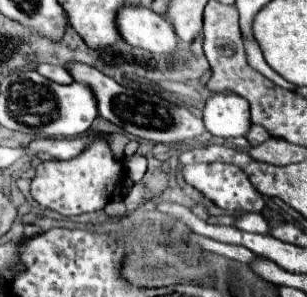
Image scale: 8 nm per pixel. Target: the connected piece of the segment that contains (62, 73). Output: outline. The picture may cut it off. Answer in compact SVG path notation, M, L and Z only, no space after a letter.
M43 63L43 65L37 67L37 71L43 77L47 77L47 79L51 79L55 83L71 83L73 81L71 73L65 67L59 67L59 65L47 65L47 63Z

